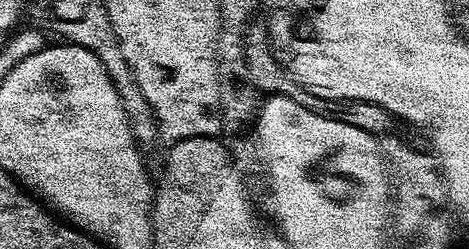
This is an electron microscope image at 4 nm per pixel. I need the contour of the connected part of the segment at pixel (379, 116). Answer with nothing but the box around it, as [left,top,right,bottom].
[244,22,393,138]

